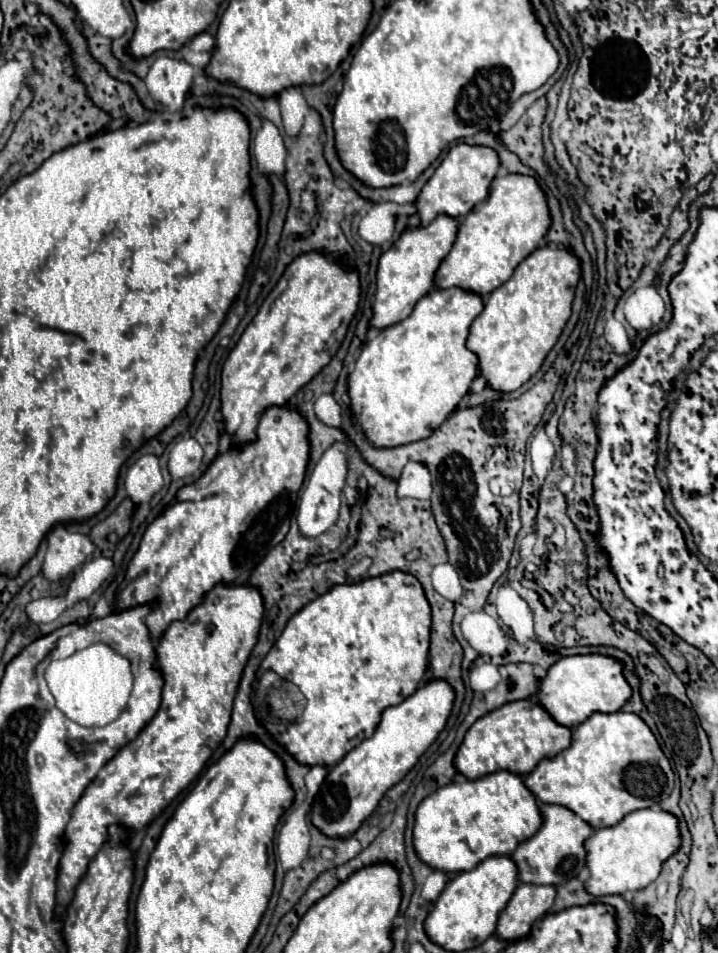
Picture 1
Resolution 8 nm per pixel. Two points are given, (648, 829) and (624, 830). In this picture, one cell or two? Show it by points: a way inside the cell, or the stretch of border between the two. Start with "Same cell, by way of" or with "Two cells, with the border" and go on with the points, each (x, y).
Same cell, by way of (631, 835)

